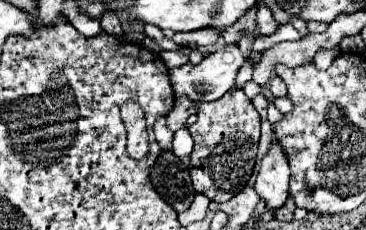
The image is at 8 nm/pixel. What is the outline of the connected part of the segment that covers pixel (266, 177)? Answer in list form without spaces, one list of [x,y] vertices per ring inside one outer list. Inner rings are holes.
[[[275,142],[269,150],[269,154],[263,158],[255,192],[259,198],[267,204],[269,210],[277,210],[287,202],[289,196],[289,164],[285,158],[285,152],[281,150],[279,142]]]

